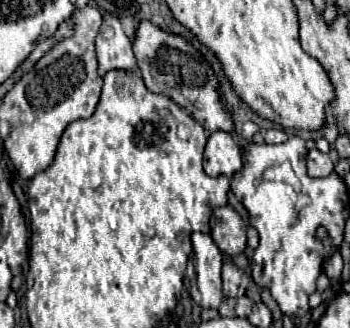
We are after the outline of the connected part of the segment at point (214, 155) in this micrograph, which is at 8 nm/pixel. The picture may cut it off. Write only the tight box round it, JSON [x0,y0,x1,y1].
[204,132,242,176]

